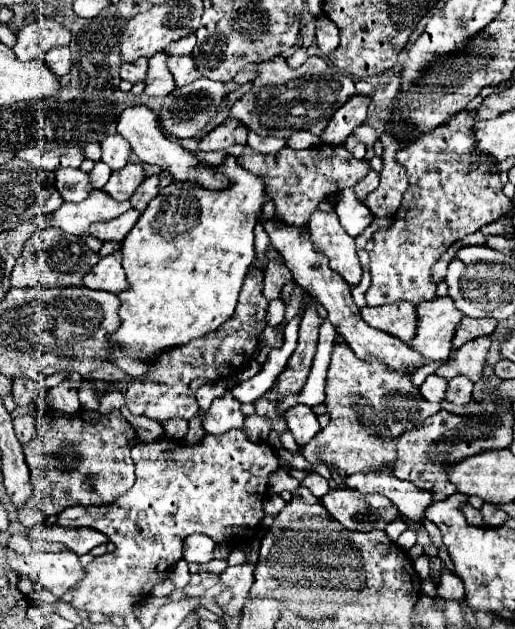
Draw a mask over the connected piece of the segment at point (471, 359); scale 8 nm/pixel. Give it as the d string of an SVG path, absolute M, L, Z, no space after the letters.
M477 337L469 343L465 343L457 355L453 357L451 363L443 365L437 369L437 375L443 379L453 379L455 375L465 375L469 377L473 383L477 383L483 377L483 369L485 369L485 357L487 351L491 347L493 337Z

